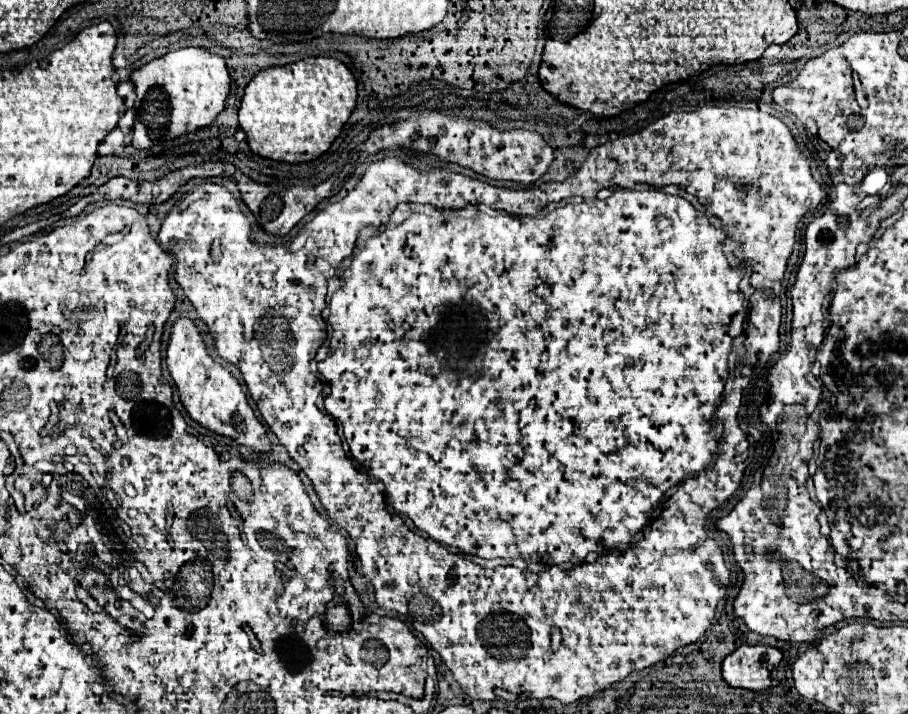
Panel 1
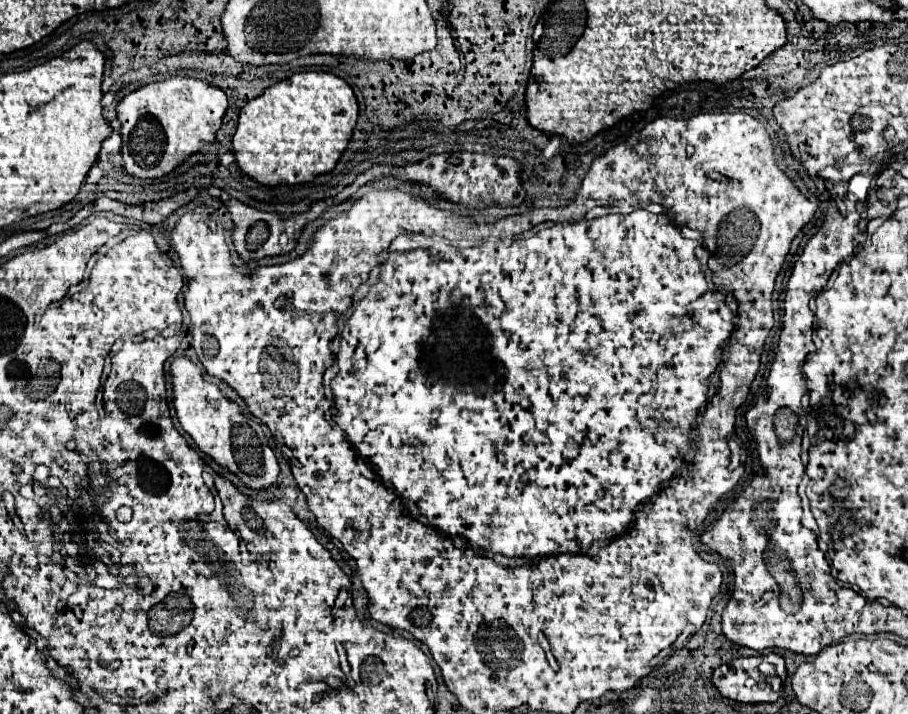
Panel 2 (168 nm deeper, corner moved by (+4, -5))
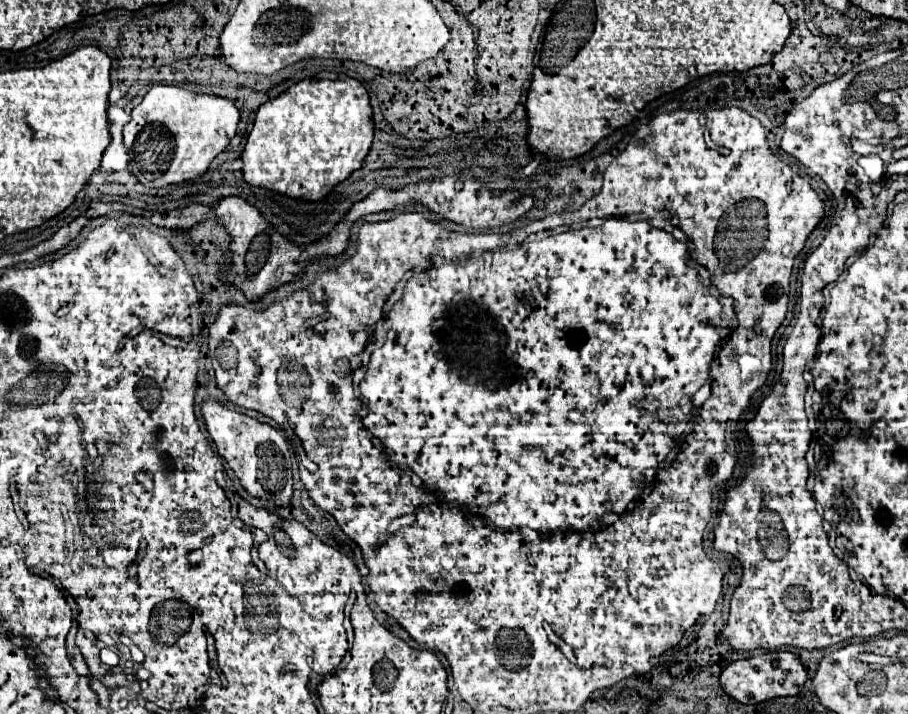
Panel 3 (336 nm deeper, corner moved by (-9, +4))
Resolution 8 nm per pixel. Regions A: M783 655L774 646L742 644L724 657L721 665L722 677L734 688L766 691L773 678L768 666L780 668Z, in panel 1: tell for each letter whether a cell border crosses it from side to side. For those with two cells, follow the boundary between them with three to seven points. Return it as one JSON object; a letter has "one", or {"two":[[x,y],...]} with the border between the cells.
{"A":"one"}

